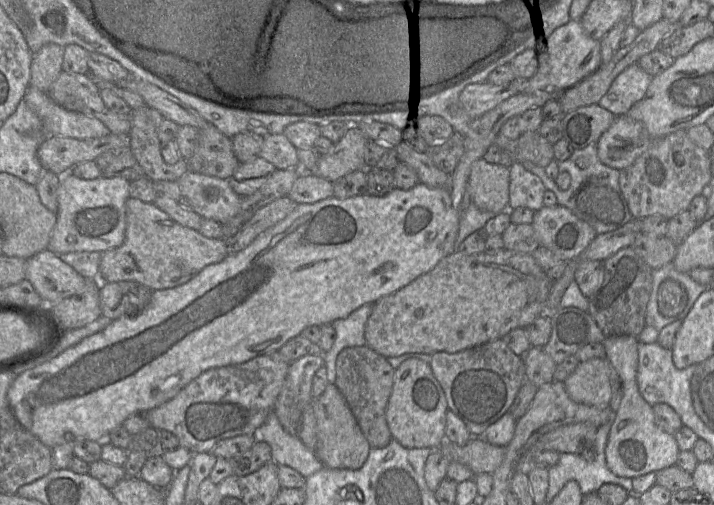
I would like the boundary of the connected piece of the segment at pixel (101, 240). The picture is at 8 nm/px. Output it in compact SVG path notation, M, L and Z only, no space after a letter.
M71 172L65 174L58 187L56 223L48 249L55 254L104 252L122 245L126 232L126 201L130 197L129 183L123 177L100 176L85 180Z

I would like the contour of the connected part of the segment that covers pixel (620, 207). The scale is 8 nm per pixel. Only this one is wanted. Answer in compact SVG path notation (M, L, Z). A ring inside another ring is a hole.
M595 143L575 149L568 159L558 162L558 169L559 172L568 172L571 177L567 189L562 190L558 186L551 189L558 205L569 209L576 217L588 223L596 235L614 231L633 219L619 186L620 171L600 161ZM580 157L588 159L587 168L580 169L577 166L576 161Z

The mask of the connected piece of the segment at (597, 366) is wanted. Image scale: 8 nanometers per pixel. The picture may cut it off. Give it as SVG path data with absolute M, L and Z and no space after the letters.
M605 358L579 362L564 381L565 390L577 403L607 408L611 399L611 372L612 366Z

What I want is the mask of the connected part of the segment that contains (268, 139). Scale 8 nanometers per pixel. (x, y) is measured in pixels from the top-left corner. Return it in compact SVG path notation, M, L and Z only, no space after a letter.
M284 133L271 134L264 137L259 156L273 164L276 169L298 168L300 170L297 150Z

